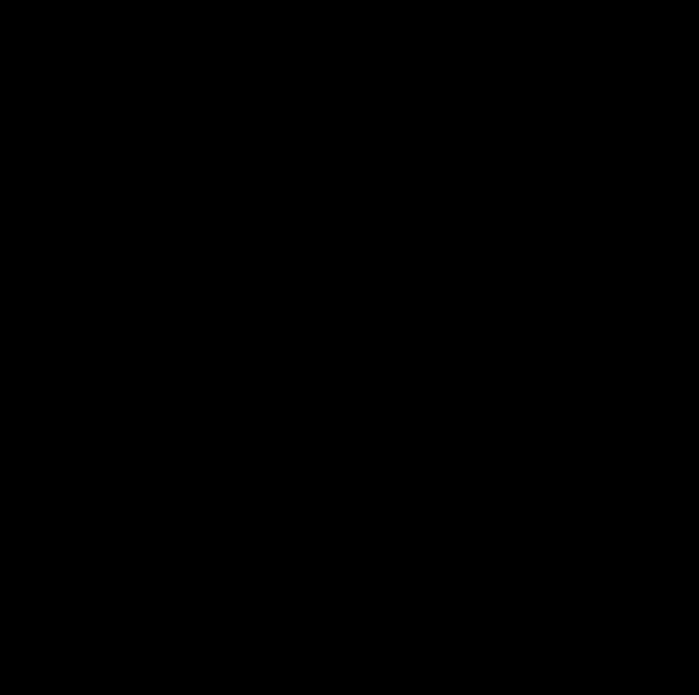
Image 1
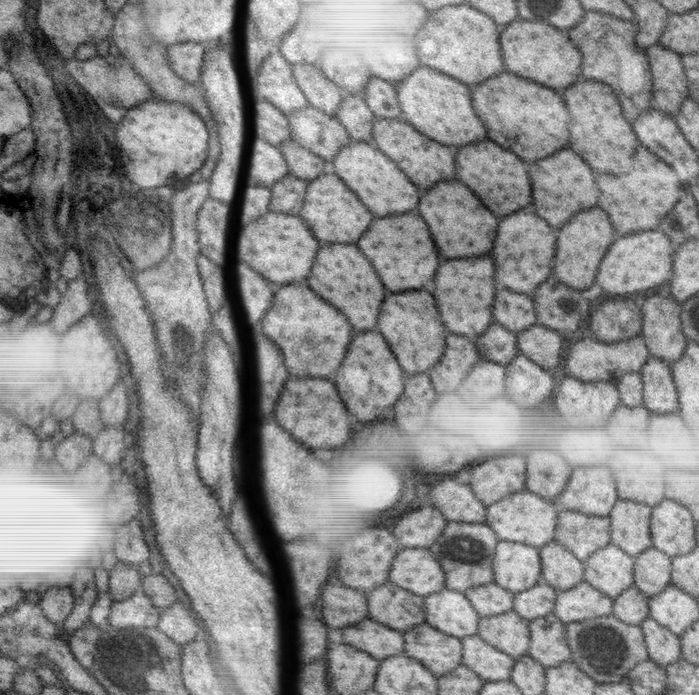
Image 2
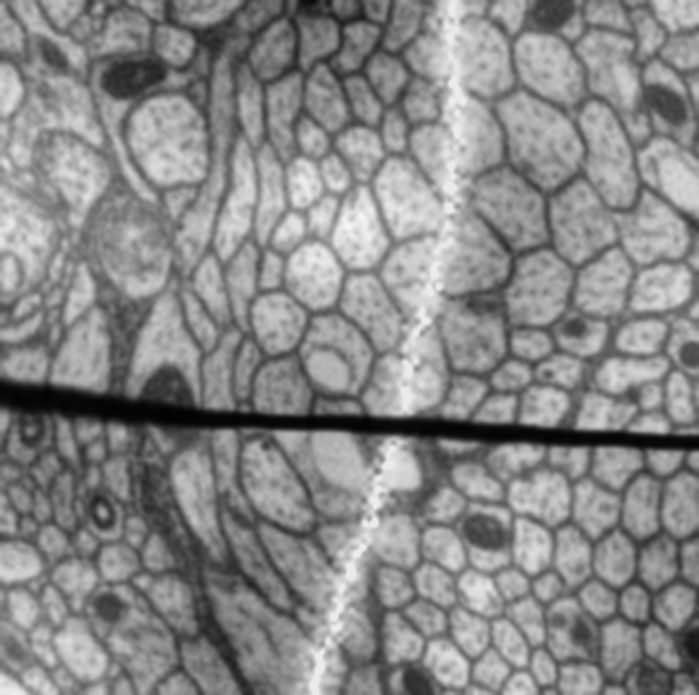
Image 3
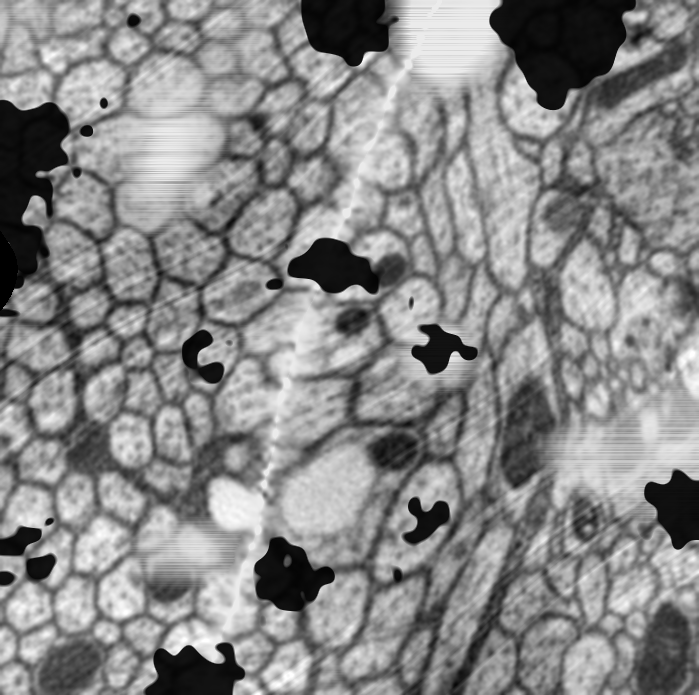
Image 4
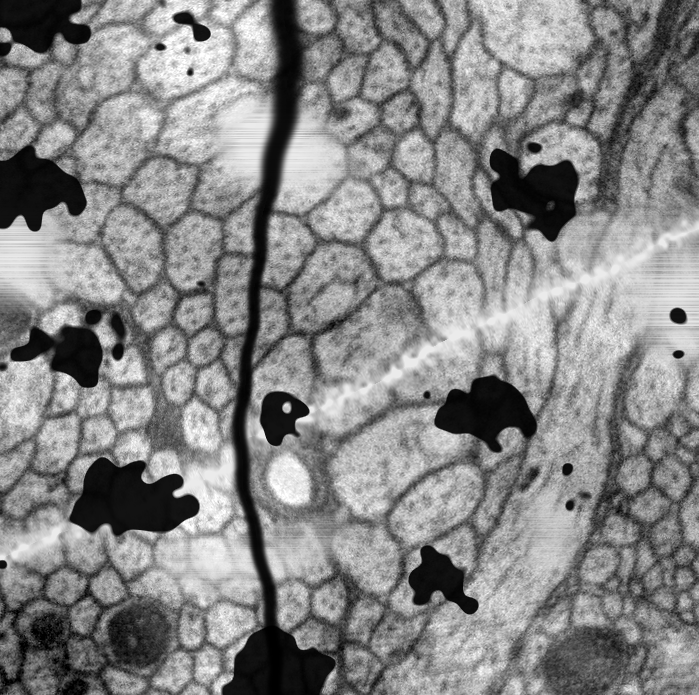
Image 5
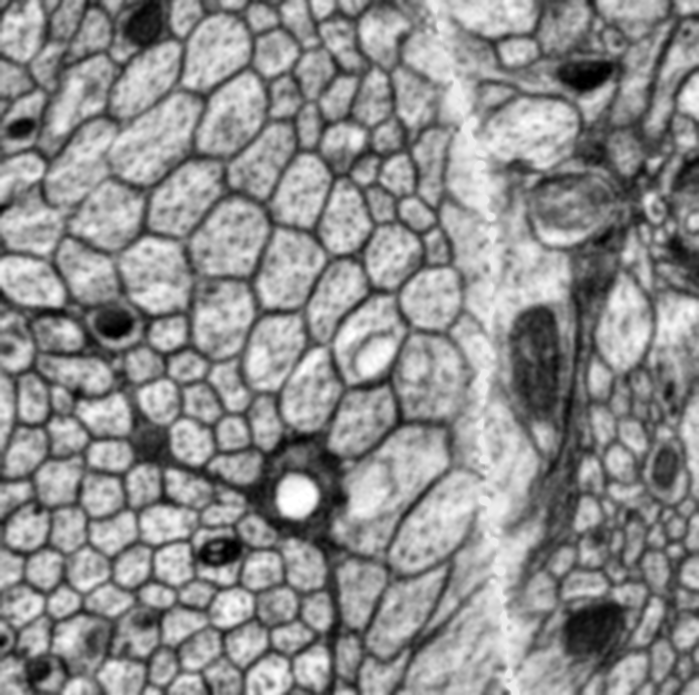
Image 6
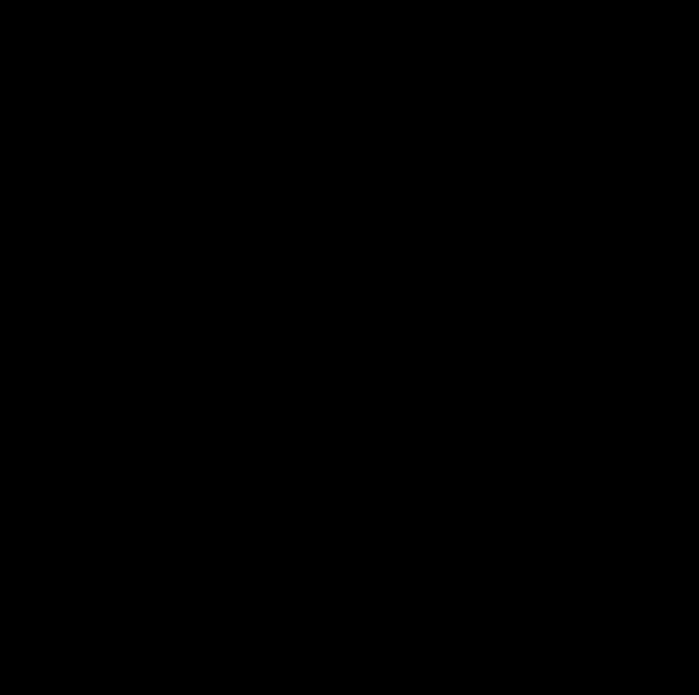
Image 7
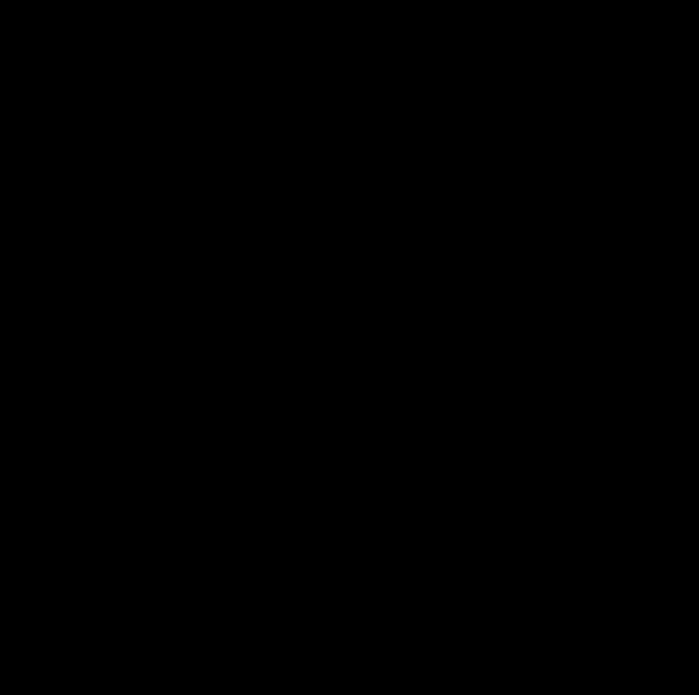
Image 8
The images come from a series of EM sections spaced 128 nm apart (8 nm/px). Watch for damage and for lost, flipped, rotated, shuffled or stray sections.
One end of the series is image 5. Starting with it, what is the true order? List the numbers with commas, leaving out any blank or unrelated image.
5, 2, 6, 3, 4

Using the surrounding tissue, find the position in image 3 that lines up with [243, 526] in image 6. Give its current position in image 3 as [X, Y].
[449, 500]

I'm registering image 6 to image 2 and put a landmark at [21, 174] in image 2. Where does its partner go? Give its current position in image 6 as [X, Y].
[692, 160]

